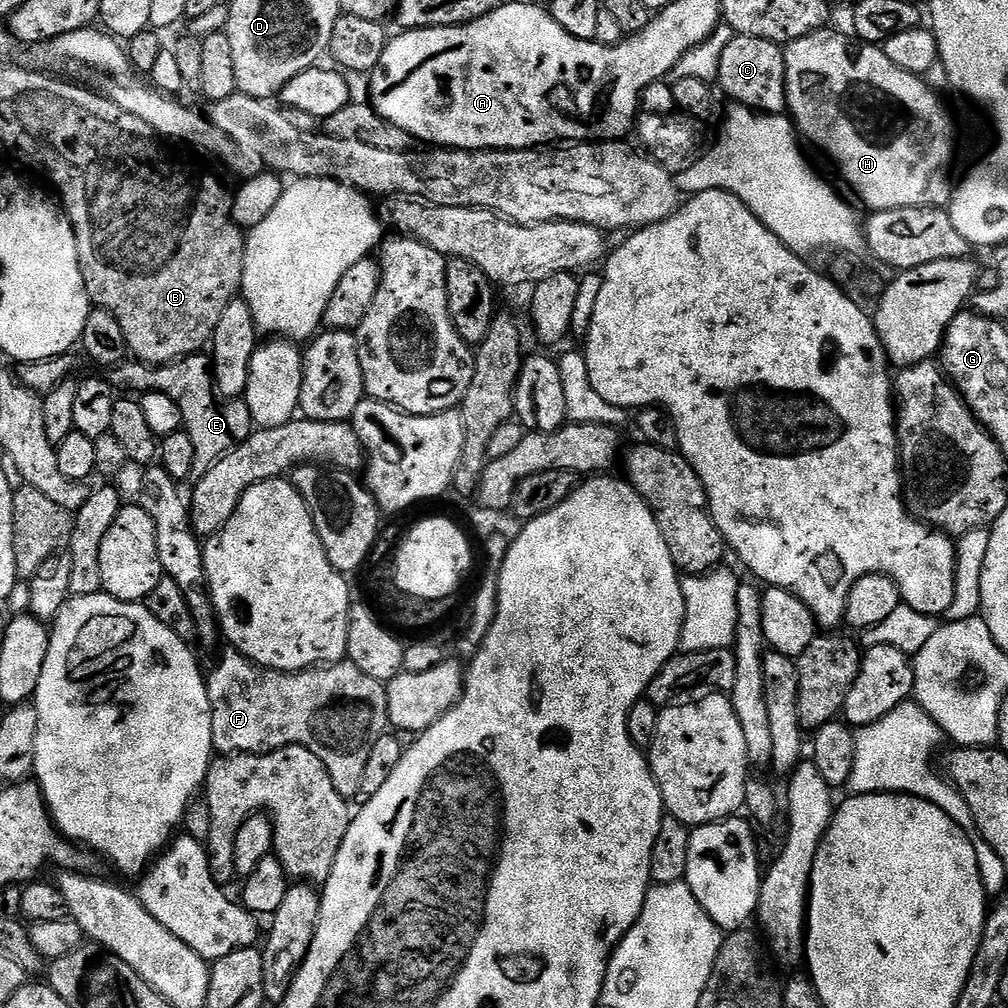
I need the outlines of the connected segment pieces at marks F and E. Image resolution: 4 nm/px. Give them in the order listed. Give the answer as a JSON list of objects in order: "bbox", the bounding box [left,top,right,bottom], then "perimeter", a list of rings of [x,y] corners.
[{"bbox":[206,650,389,801],"perimeter":[[[227,650],[206,676],[210,714],[212,715],[212,747],[220,754],[276,752],[289,744],[310,750],[326,766],[334,790],[349,801],[355,801],[362,790],[362,773],[370,759],[374,742],[389,731],[388,690],[381,681],[362,674],[351,662],[306,668],[302,672],[276,672],[253,664],[241,652]]]},{"bbox":[110,355,254,477],"perimeter":[[[211,355],[184,356],[180,360],[175,360],[173,364],[155,366],[125,362],[111,369],[110,383],[113,389],[124,394],[140,394],[145,390],[161,392],[178,405],[178,410],[182,410],[184,419],[183,431],[188,432],[190,442],[194,442],[193,477],[206,475],[227,452],[246,442],[246,438],[250,438],[253,434],[254,425],[246,400],[228,399],[217,392]]]}]

